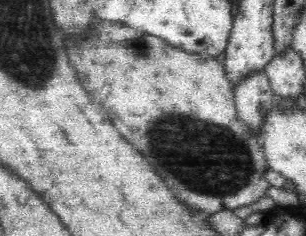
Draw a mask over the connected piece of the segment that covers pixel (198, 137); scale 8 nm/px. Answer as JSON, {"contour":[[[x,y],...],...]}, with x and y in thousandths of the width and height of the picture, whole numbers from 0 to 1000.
{"contour":[[[343,89],[304,97],[278,174],[219,182],[219,233],[225,267],[239,267],[252,301],[252,326],[265,335],[265,360],[291,386],[304,428],[350,428],[363,403],[369,470],[422,479],[389,462],[428,462],[428,479],[448,479],[363,487],[363,513],[382,555],[467,648],[585,852],[690,911],[817,869],[869,826],[879,775],[863,733],[876,716],[863,640],[810,530],[775,492],[765,377],[735,318],[732,271],[712,267],[683,229],[598,216],[559,199],[526,161]]]}

